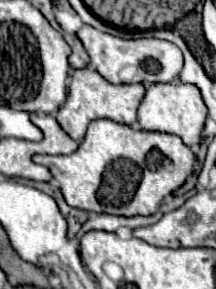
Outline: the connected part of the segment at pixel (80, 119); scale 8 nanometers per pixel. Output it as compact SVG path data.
M85 66L81 70L75 70L69 82L69 94L65 104L57 110L57 122L59 126L77 142L83 140L87 124L95 118L111 118L115 122L123 122L129 126L135 126L137 122L137 108L143 100L145 88L143 84L111 84L105 80L93 66Z

